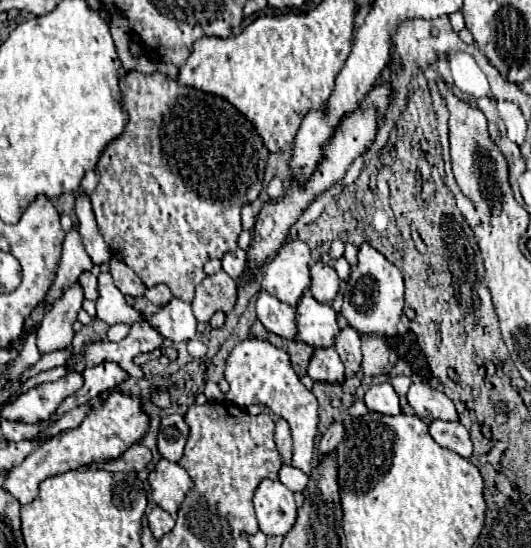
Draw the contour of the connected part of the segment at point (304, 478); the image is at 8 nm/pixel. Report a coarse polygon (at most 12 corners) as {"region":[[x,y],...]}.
{"region":[[291,465],[278,475],[293,493],[303,492],[308,475]]}

